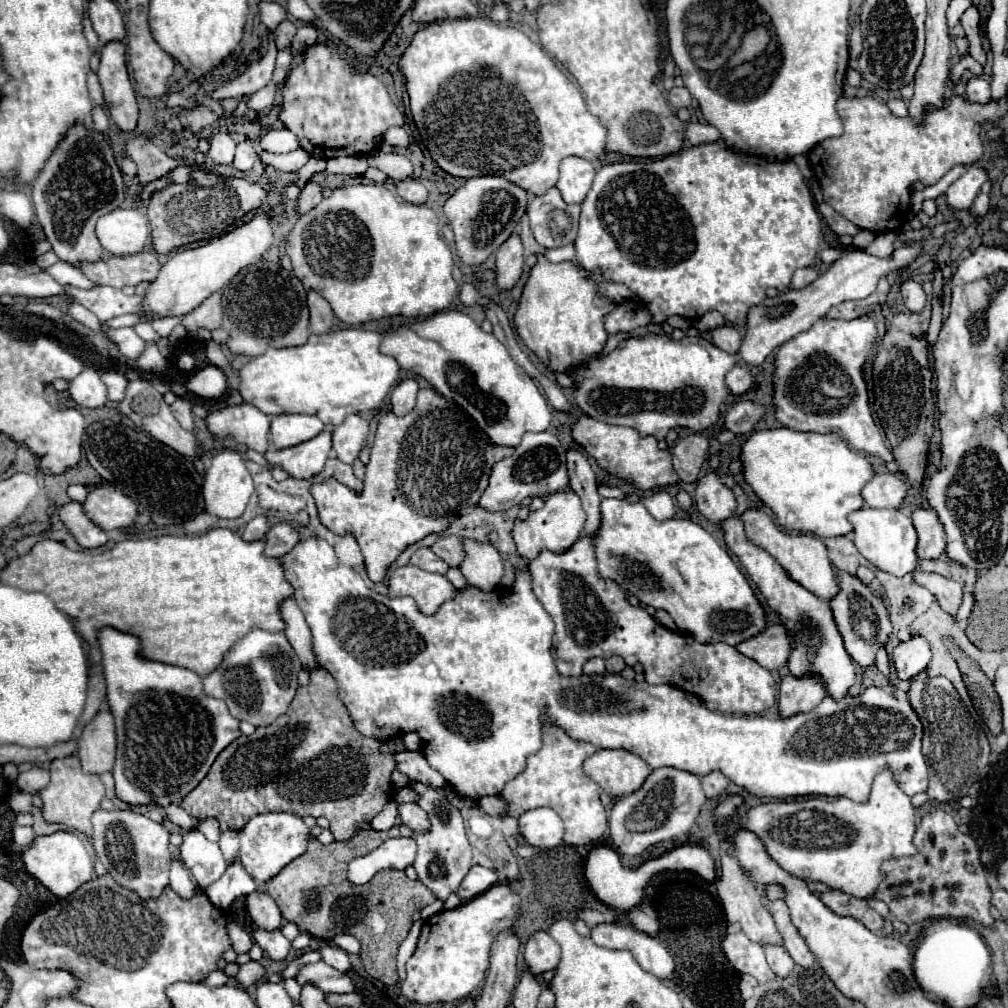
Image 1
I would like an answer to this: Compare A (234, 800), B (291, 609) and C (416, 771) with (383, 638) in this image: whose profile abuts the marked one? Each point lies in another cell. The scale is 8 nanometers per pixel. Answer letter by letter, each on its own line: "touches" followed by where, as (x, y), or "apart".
A: touches (343, 703)
B: touches (309, 629)
C: touches (433, 767)

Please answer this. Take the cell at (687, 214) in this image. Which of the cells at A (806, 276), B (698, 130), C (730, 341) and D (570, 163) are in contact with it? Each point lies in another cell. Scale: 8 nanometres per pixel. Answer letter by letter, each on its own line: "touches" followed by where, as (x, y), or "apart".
A: touches (796, 269)
B: touches (704, 143)
C: touches (732, 325)
D: touches (590, 187)

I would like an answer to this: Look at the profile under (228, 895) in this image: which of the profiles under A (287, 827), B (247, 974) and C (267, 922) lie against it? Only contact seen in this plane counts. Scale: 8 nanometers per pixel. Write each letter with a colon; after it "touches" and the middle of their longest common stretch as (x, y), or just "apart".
A: touches (249, 873)
B: apart
C: touches (253, 893)

